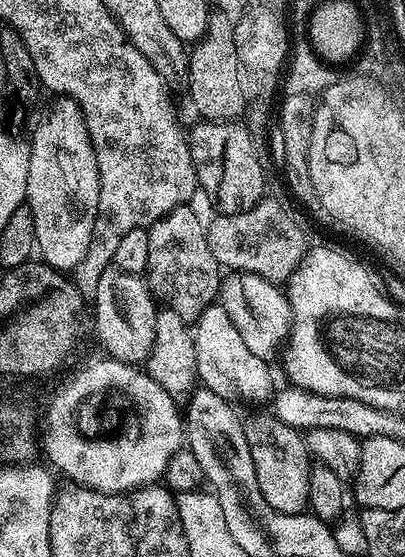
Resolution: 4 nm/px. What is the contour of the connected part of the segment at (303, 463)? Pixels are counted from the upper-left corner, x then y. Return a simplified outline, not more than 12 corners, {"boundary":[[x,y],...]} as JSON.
{"boundary":[[275,414],[243,417],[262,498],[308,508],[307,439]]}

